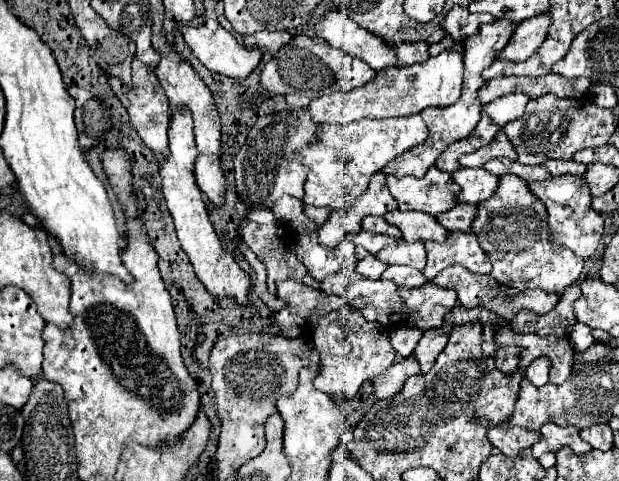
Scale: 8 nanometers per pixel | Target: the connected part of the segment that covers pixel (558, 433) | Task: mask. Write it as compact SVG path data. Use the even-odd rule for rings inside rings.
M546 423L542 425L540 433L542 433L542 439L548 441L548 451L570 447L576 455L584 455L588 449L592 449L588 443L580 439L578 431L572 431L572 427L558 427L554 423Z

